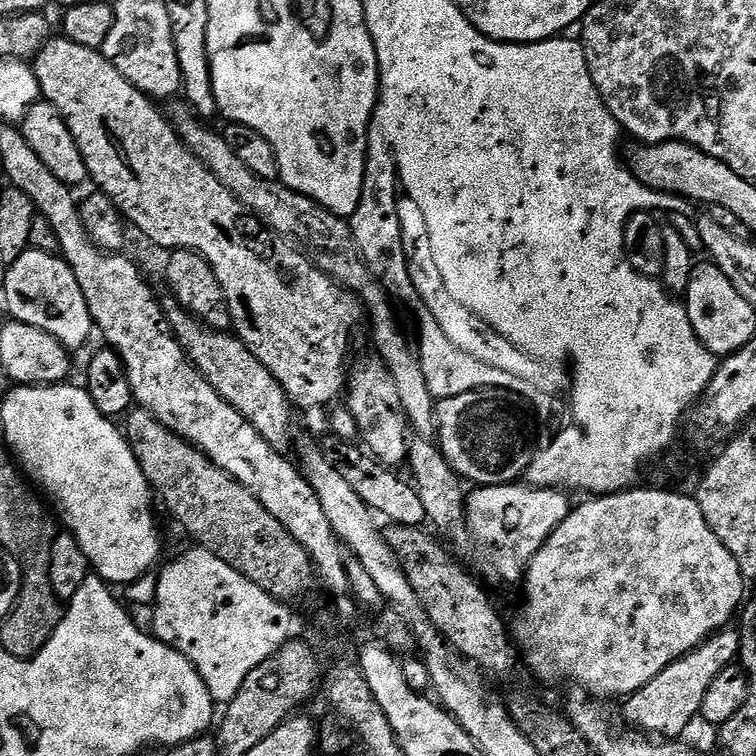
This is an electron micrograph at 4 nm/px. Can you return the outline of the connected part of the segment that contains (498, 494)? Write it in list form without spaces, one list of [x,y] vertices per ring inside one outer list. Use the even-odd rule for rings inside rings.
[[[524,482],[473,487],[467,493],[464,506],[463,527],[468,528],[468,540],[472,543],[472,560],[480,564],[480,572],[492,584],[516,584],[523,581],[534,554],[542,548],[546,538],[567,518],[570,511],[569,493],[558,488],[538,488]]]

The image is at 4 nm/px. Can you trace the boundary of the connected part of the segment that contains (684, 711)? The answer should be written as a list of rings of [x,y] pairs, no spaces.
[[[732,628],[721,629],[708,640],[704,640],[694,651],[671,663],[658,677],[623,701],[624,716],[629,725],[650,736],[668,740],[681,737],[684,728],[699,715],[703,694],[706,694],[718,673],[726,666],[735,663],[741,648],[741,635]]]

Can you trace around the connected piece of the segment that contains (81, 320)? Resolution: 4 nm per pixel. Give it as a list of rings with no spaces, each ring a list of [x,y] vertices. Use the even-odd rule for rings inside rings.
[[[31,250],[24,252],[13,264],[7,265],[4,276],[4,304],[8,307],[8,316],[13,320],[21,320],[30,326],[38,326],[46,334],[58,338],[64,348],[75,350],[94,336],[92,315],[86,306],[86,298],[82,298],[82,286],[78,286],[78,278],[70,270],[68,263],[59,255],[51,256]]]

